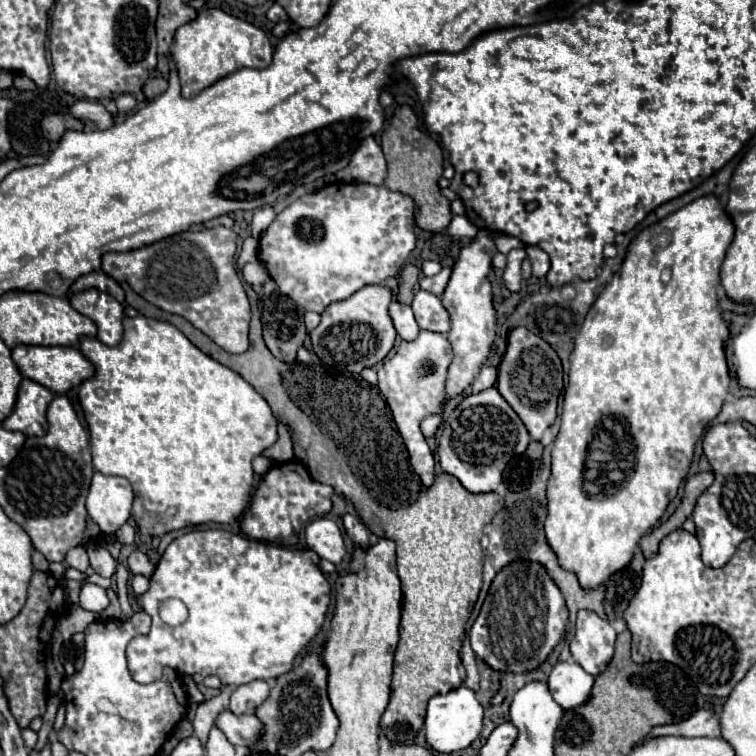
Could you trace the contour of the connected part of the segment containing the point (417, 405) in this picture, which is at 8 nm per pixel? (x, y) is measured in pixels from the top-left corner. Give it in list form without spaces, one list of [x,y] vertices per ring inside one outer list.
[[[421,330],[417,340],[413,340],[413,342],[402,341],[405,340],[397,336],[391,352],[377,370],[379,390],[385,396],[389,408],[393,412],[393,420],[399,428],[399,434],[401,434],[407,450],[409,450],[409,460],[411,460],[413,470],[421,476],[423,486],[431,486],[433,478],[435,478],[435,472],[433,472],[435,460],[433,460],[427,440],[419,428],[419,422],[425,416],[429,416],[441,408],[439,402],[445,398],[445,376],[447,376],[447,368],[453,360],[453,350],[451,350],[449,340],[443,334],[427,332],[427,330]]]

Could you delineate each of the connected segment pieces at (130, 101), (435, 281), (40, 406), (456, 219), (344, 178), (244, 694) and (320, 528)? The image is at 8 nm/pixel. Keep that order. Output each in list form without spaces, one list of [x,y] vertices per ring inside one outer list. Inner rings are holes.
[[[121,94],[115,98],[115,104],[119,108],[119,114],[129,114],[133,108],[135,108],[135,98],[131,94]]]
[[[443,266],[437,276],[433,276],[433,278],[421,278],[419,286],[423,290],[435,294],[435,296],[441,296],[443,290],[445,290],[445,286],[447,286],[447,282],[449,282],[449,278],[451,278],[451,266]]]
[[[23,378],[17,392],[17,402],[13,412],[1,422],[5,430],[17,430],[25,436],[41,436],[47,432],[45,412],[49,402],[53,400],[53,392],[45,386]]]
[[[453,216],[453,220],[451,220],[451,224],[449,224],[449,228],[447,228],[447,232],[451,234],[451,236],[465,236],[465,226],[467,224],[471,224],[465,216]]]
[[[373,136],[365,138],[359,148],[355,150],[347,168],[337,172],[339,182],[367,182],[367,184],[383,184],[387,176],[385,156],[381,146],[375,142]]]
[[[253,680],[249,684],[241,684],[231,694],[231,710],[235,714],[253,714],[259,704],[269,696],[269,684],[265,680]]]
[[[315,518],[305,528],[305,542],[307,548],[339,566],[345,558],[345,542],[339,526],[329,518]]]

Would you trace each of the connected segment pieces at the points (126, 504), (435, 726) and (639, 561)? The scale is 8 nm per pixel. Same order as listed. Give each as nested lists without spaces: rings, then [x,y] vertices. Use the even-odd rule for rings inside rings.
[[[93,474],[87,494],[87,514],[105,534],[115,534],[131,516],[133,490],[127,478]]]
[[[459,686],[447,694],[437,694],[427,704],[425,718],[425,738],[429,746],[437,752],[455,752],[467,748],[473,740],[479,738],[483,728],[483,708],[475,698],[475,692],[467,686]]]
[[[637,548],[629,566],[619,570],[617,574],[613,574],[605,582],[605,586],[607,586],[607,590],[605,590],[605,614],[607,614],[609,622],[621,618],[623,612],[627,610],[633,594],[637,592],[637,588],[641,584],[643,562],[645,562],[643,552],[641,552],[641,548]]]

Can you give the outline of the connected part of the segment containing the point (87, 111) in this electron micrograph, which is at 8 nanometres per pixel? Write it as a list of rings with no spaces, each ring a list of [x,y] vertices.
[[[77,100],[71,106],[71,114],[81,120],[81,122],[93,122],[99,130],[111,128],[113,126],[113,118],[111,114],[105,110],[103,104],[99,102],[89,102],[89,100]]]

